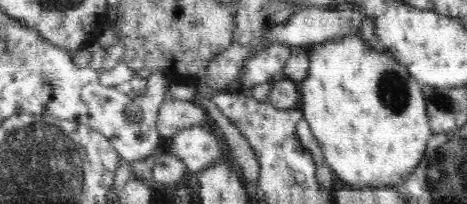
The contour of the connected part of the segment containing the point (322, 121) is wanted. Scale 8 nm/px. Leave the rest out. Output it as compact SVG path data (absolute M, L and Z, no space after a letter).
M359 29L355 33L346 35L338 40L331 40L322 44L312 46L307 51L308 64L310 71L304 81L299 82L299 91L301 95L299 108L302 110L303 118L309 123L309 127L314 137L318 140L319 147L324 155L326 163L331 167L334 173L334 179L343 182L343 185L350 187L390 187L394 188L396 183L406 179L416 169L416 165L422 161L426 151L428 139L432 137L432 130L429 126L429 119L426 109L426 100L423 94L424 85L417 79L414 79L405 67L398 63L393 57L377 45L376 49L367 47L361 39Z

